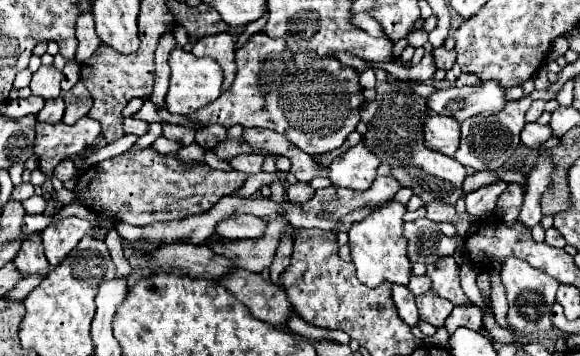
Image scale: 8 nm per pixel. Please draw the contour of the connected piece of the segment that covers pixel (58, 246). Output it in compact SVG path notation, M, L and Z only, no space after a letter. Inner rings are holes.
M75 216L57 220L51 226L47 226L41 236L49 264L57 266L59 262L63 262L63 258L67 258L67 254L79 244L79 240L91 232L91 222Z

